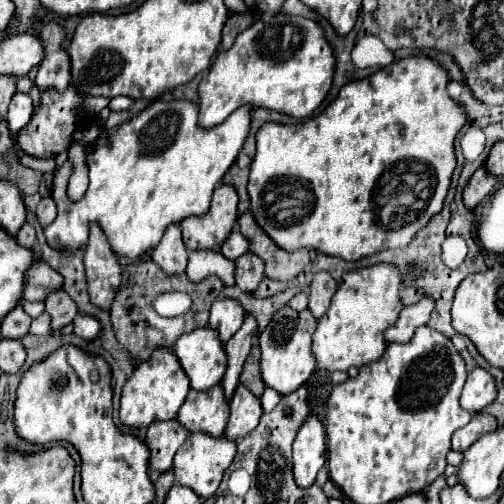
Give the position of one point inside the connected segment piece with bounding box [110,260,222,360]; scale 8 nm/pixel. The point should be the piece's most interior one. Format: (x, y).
(137, 326)

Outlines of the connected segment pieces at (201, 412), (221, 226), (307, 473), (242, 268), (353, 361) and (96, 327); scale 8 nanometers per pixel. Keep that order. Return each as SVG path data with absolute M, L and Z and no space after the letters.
M218 384L204 392L190 390L176 420L190 432L202 430L212 436L222 436L228 422L228 398L222 386Z
M222 184L214 190L212 206L204 216L188 216L180 222L182 238L188 250L220 248L230 236L238 218L238 194L232 186Z
M316 416L300 426L294 440L294 480L298 486L308 488L314 484L316 474L326 464L326 428Z
M246 252L244 256L240 256L236 260L236 268L234 268L234 278L236 278L236 286L244 292L254 292L256 286L260 284L260 280L264 278L264 260L260 260L260 256Z
M374 264L368 268L358 268L352 272L346 272L342 276L342 284L338 286L332 304L328 308L328 312L318 320L318 328L314 332L312 338L312 352L316 356L316 366L324 368L324 370L348 370L350 366L364 366L370 362L376 362L388 348L388 342L384 338L384 332L388 326L392 326L398 316L400 310L404 308L400 292L404 288L404 280L400 276L400 270L394 264Z
M78 314L74 318L74 334L84 340L94 340L102 334L102 324L98 318L88 314Z

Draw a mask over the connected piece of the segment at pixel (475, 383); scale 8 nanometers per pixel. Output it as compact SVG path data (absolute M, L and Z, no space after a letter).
M476 366L468 374L468 380L462 390L460 406L464 406L470 414L476 414L476 412L484 410L488 404L492 404L496 400L496 396L498 396L498 390L496 390L496 382L494 382L492 374L486 372L484 368Z

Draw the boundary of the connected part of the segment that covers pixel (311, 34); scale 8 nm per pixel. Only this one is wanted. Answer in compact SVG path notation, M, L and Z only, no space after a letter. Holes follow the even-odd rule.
M288 14L260 18L248 30L238 34L230 50L218 54L212 68L202 78L198 86L198 124L212 128L224 122L242 104L278 110L294 118L308 118L326 98L332 86L334 70L334 48L326 40L324 28L318 22ZM240 48L248 50L246 58L240 58Z

